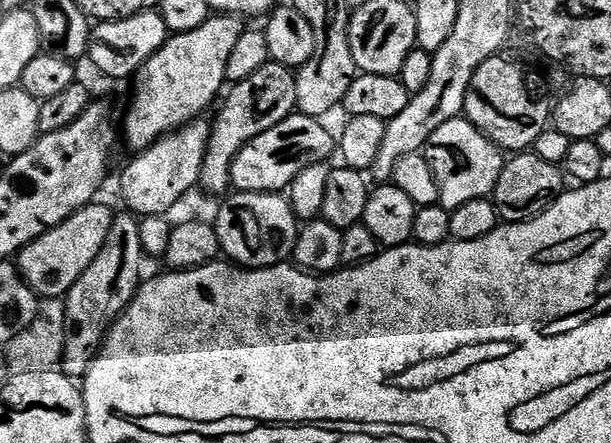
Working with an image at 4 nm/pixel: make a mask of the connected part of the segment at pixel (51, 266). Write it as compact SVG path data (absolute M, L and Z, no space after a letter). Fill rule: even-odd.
M93 203L87 205L85 209L79 209L70 219L46 231L20 250L18 254L20 274L24 276L25 283L41 298L63 298L70 291L70 287L78 283L86 267L90 267L94 259L98 259L98 251L102 251L114 220L114 213L100 204Z

